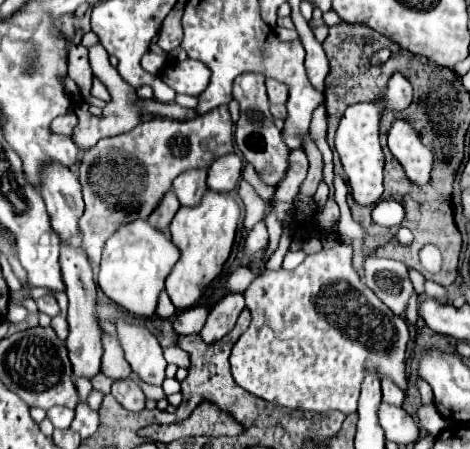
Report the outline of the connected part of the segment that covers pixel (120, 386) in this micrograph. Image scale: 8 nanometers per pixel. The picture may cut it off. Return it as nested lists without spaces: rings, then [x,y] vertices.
[[[131,378],[127,380],[115,380],[113,386],[111,386],[111,394],[115,396],[115,400],[125,408],[125,410],[131,410],[131,412],[139,412],[145,408],[145,394],[143,390],[139,388],[139,384]]]

